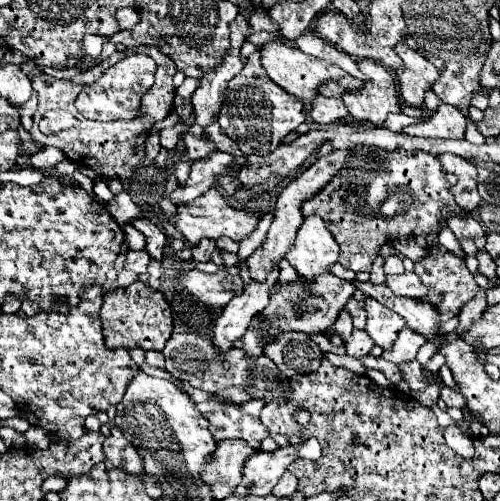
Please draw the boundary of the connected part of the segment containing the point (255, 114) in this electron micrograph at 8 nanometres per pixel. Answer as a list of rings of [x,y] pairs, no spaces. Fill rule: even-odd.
[[[255,50],[243,70],[227,84],[227,96],[223,100],[223,112],[219,114],[219,124],[225,132],[233,126],[233,140],[245,156],[257,154],[267,156],[273,152],[283,138],[293,132],[301,122],[305,122],[305,106],[299,98],[283,92],[265,72],[259,60],[259,50]]]

